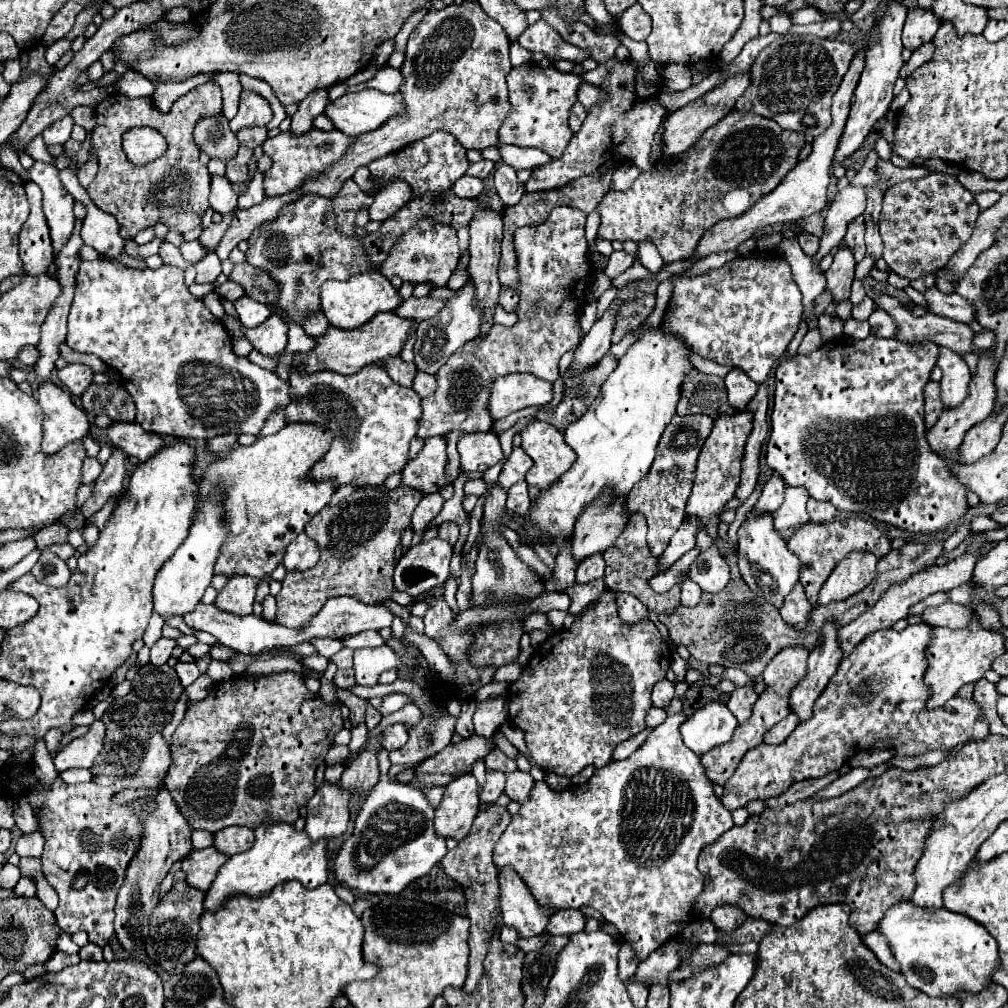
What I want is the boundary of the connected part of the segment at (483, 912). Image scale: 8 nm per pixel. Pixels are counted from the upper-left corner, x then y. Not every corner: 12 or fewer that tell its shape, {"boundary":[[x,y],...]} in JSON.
{"boundary":[[503,805],[477,813],[471,833],[441,859],[463,887],[469,927],[467,993],[483,975],[485,941],[501,917],[495,843]]}

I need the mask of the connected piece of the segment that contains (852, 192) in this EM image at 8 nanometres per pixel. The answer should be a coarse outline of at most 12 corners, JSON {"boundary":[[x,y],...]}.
{"boundary":[[845,187],[831,201],[819,251],[821,259],[841,243],[847,225],[865,211],[865,189]]}

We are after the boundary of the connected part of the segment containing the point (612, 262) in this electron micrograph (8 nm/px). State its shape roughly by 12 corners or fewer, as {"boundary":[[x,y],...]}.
{"boundary":[[613,251],[605,275],[615,279],[635,261],[633,255]]}

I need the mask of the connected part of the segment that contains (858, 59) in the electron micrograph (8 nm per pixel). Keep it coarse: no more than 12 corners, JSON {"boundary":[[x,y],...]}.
{"boundary":[[865,45],[831,107],[833,123],[809,157],[741,217],[707,229],[691,261],[733,251],[765,225],[805,219],[827,205],[829,169]]}

